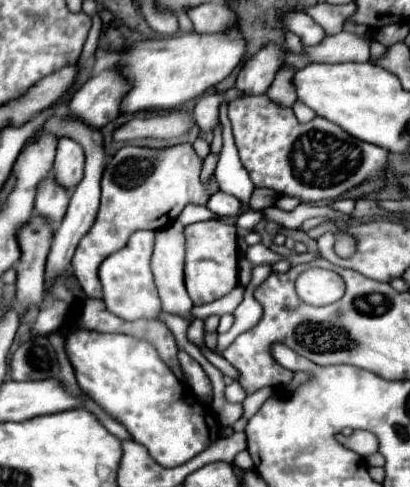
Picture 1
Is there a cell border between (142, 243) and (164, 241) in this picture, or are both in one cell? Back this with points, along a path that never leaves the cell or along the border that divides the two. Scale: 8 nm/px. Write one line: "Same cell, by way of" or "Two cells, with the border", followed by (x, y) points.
Two cells, with the border (155, 231), (154, 252), (151, 260), (151, 268), (152, 273), (154, 274), (156, 289), (158, 290), (160, 301), (162, 302), (162, 310)

